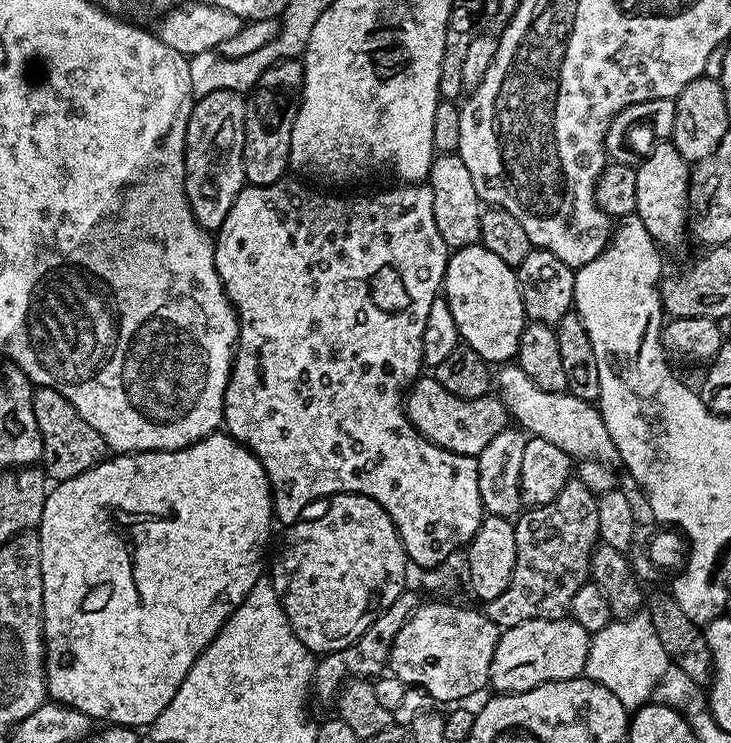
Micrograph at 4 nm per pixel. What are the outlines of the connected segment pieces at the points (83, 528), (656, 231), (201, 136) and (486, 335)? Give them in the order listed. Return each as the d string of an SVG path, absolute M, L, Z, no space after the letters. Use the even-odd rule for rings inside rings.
M223 430L211 432L206 438L202 438L196 444L186 446L182 450L170 450L169 452L126 452L113 455L111 458L101 460L99 464L95 464L90 470L86 470L74 478L59 481L49 491L46 498L46 506L42 510L38 535L40 537L42 582L44 583L44 678L48 686L48 696L55 703L70 706L74 710L92 717L93 721L109 720L112 724L144 724L144 726L151 726L158 718L158 714L162 714L162 710L166 710L166 706L170 706L170 698L174 698L174 694L178 694L178 686L182 686L182 682L186 678L190 666L194 666L194 662L202 654L202 650L206 650L206 646L210 646L210 642L218 634L218 630L222 630L222 626L228 620L228 616L234 614L234 610L244 601L246 594L250 594L254 582L262 579L260 563L264 560L264 547L268 544L268 535L272 532L272 524L274 525L272 487L270 486L270 482L266 480L266 470L262 466L262 462L258 462L256 455L246 445L239 444L233 436L228 435ZM226 444L228 444L228 468L220 468L220 460L214 464L214 468L204 468L204 460L212 460L212 450L220 448L220 446L226 446Z
M656 142L652 153L636 168L638 202L635 215L657 245L676 248L684 240L688 223L688 178L690 165L671 142Z
M218 90L199 97L192 105L184 147L184 189L194 218L204 228L219 230L234 206L234 198L246 186L244 179L244 106L246 100L239 92Z
M481 243L455 249L444 271L442 296L448 301L450 314L457 322L460 340L482 359L508 362L515 357L526 317L515 271L502 262L502 258L490 254Z

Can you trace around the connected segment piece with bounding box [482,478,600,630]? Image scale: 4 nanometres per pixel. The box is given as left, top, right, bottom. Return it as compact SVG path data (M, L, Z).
M573 478L562 486L562 494L554 502L521 511L514 523L518 542L514 574L510 586L483 605L484 615L501 630L518 626L524 620L565 619L574 594L590 580L590 558L600 538L595 494Z

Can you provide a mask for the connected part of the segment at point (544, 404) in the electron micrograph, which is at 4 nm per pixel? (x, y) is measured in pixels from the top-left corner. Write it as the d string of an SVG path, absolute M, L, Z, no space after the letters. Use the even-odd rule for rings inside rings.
M514 362L501 365L498 374L498 395L513 421L529 435L546 439L546 442L561 447L574 460L592 459L617 465L620 453L606 429L599 409L591 402L574 398L565 392L542 390L530 381L526 372ZM517 421L517 422L516 422Z

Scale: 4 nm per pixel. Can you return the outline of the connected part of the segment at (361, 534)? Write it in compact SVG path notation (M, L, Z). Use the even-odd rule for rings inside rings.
M337 492L327 501L327 504L328 509L321 516L316 516L313 520L301 518L295 524L289 524L283 529L284 541L281 542L280 549L276 552L276 561L273 562L272 573L270 573L270 579L280 599L280 605L284 607L284 613L294 634L298 634L298 642L302 642L302 646L306 646L314 654L337 652L354 643L372 625L374 618L378 618L378 614L382 614L403 594L406 590L404 575L407 574L408 568L410 569L408 555L404 552L404 543L400 541L400 535L396 532L394 522L388 517L386 510L382 510L382 506L378 506L378 502L374 502L369 496L359 496L356 492Z

